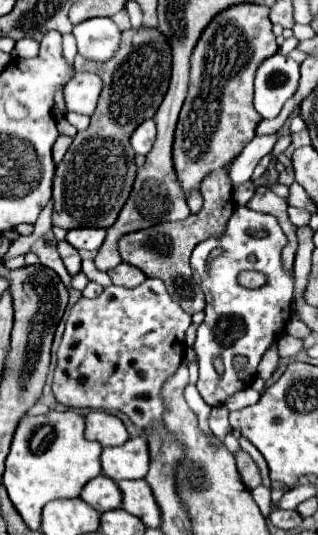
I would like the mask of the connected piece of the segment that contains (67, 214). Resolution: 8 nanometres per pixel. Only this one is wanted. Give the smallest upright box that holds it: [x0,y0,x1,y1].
[52,27,170,231]

